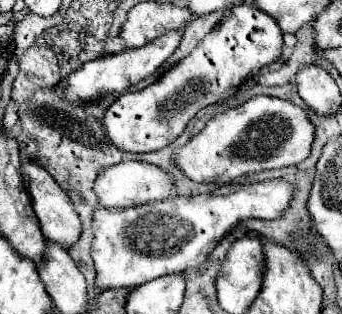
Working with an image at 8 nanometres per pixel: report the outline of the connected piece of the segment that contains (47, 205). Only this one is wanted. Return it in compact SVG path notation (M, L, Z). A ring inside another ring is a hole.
M27 160L23 162L21 166L21 172L23 172L23 178L25 178L25 184L27 184L27 190L31 194L31 206L41 222L41 232L43 236L53 242L53 244L59 244L63 246L65 250L73 248L81 236L81 220L73 208L73 202L69 200L69 196L63 192L63 188L49 176L49 172L45 172L43 166L39 166L37 162L33 160Z

